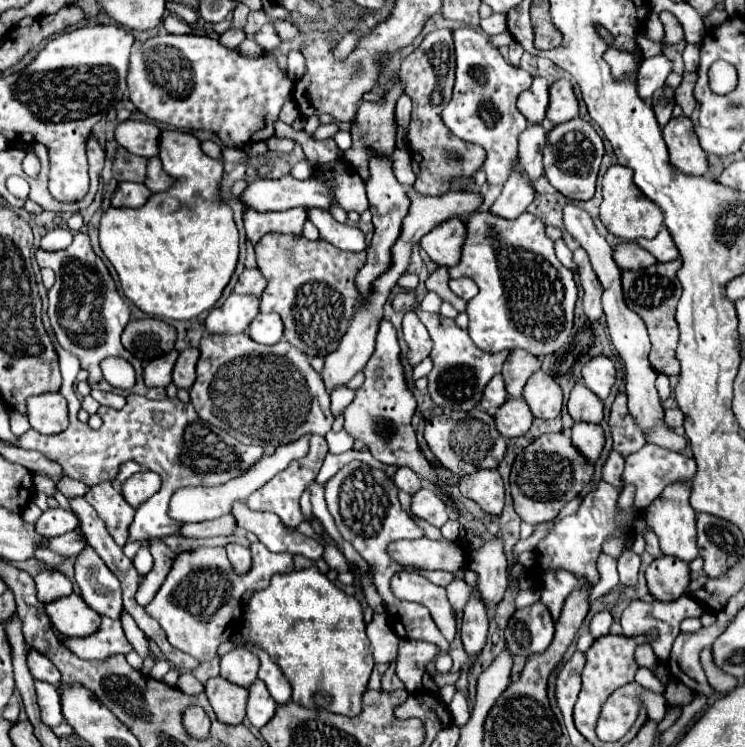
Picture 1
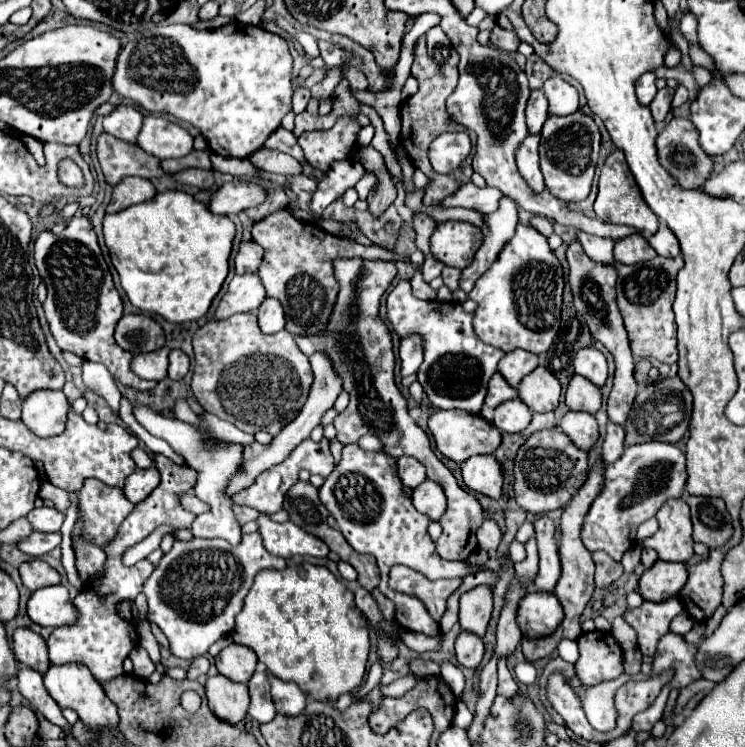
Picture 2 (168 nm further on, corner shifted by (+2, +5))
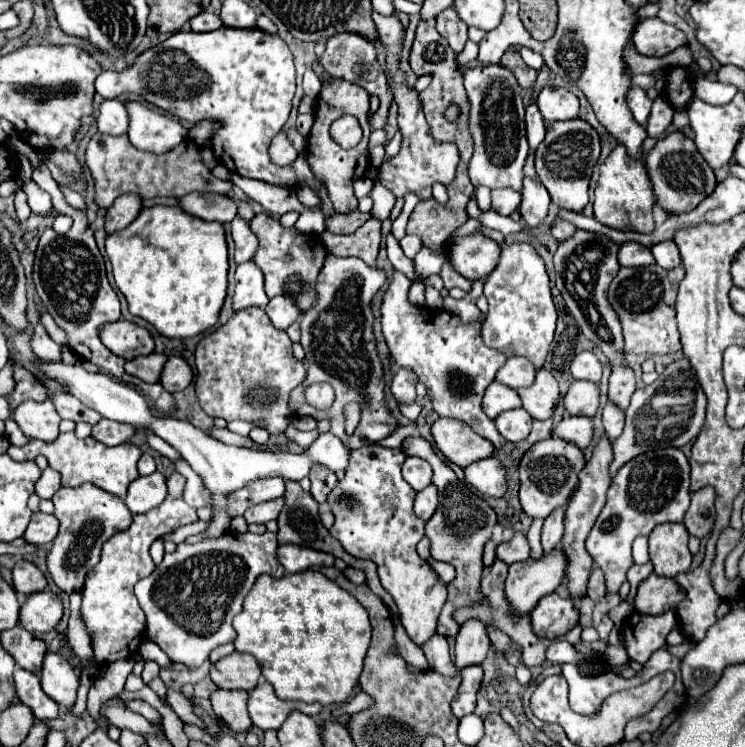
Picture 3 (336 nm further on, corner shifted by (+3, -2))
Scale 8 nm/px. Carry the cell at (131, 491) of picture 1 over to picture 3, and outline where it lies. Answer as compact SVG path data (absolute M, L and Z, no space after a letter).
M151 473L147 477L139 477L129 485L125 505L131 513L147 513L157 507L167 495L165 477L161 473Z

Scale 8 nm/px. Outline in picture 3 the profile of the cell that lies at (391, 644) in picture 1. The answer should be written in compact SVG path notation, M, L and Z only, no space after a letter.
M263 679L249 693L249 715L251 715L251 721L253 721L253 725L257 725L263 731L267 731L267 729L279 729L291 711L298 710L314 717L322 709L323 705L319 705L319 703L308 705L300 701L297 701L297 703L295 701L281 701L275 695L273 685L267 683L267 681L263 681Z

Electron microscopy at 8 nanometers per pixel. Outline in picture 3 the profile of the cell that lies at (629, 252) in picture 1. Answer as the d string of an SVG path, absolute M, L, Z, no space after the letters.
M623 243L619 249L619 265L623 267L647 267L653 265L655 259L651 255L651 249L639 243Z

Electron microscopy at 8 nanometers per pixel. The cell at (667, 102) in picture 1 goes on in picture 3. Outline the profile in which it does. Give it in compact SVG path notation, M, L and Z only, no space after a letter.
M657 97L655 103L653 103L653 109L651 109L651 115L649 115L649 121L647 121L647 135L649 137L661 137L665 133L665 129L669 127L673 119L673 109L671 109L671 103L667 97Z

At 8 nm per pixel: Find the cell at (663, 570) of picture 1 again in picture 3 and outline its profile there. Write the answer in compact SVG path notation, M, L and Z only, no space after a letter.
M651 573L637 589L635 609L639 613L659 615L667 609L675 609L679 601L685 599L685 591L669 577Z

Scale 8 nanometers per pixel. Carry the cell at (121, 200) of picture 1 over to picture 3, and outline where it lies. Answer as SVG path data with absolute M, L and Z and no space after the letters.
M123 193L123 197L117 197L115 203L109 207L107 217L105 217L105 229L107 233L119 231L127 227L143 209L141 197L135 193Z

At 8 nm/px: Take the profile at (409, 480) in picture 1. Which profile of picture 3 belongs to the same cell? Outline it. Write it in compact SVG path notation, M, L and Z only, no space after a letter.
M407 457L403 463L403 479L415 489L421 491L427 485L431 485L431 467L427 461L417 457Z

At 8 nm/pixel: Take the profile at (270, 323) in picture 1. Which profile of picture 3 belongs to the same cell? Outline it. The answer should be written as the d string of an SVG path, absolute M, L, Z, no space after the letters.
M273 297L267 303L265 313L271 319L271 325L275 325L275 329L285 331L297 319L299 309L295 309L295 305L291 305L291 301L287 301L287 297Z

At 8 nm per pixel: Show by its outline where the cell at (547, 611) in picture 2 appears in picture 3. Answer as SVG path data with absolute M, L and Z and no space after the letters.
M557 593L543 597L529 613L533 633L541 639L563 637L579 621L579 609L571 599L563 599Z

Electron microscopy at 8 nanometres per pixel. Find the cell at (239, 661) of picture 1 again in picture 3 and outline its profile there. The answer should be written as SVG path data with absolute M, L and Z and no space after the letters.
M233 651L211 667L211 679L221 689L251 691L261 679L261 669L253 655Z

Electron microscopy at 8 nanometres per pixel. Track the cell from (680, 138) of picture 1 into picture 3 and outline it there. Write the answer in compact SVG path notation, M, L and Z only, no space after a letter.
M673 131L663 135L657 145L647 153L647 173L653 183L653 191L657 195L659 205L669 213L687 213L699 201L703 201L707 195L713 193L717 181L713 175L713 169L707 165L707 161L699 155L693 139L683 135L681 131Z

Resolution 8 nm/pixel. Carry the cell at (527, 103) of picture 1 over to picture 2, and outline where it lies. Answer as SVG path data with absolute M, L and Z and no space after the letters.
M532 90L528 106L526 106L526 124L530 134L540 134L546 118L548 118L548 102L542 90Z

